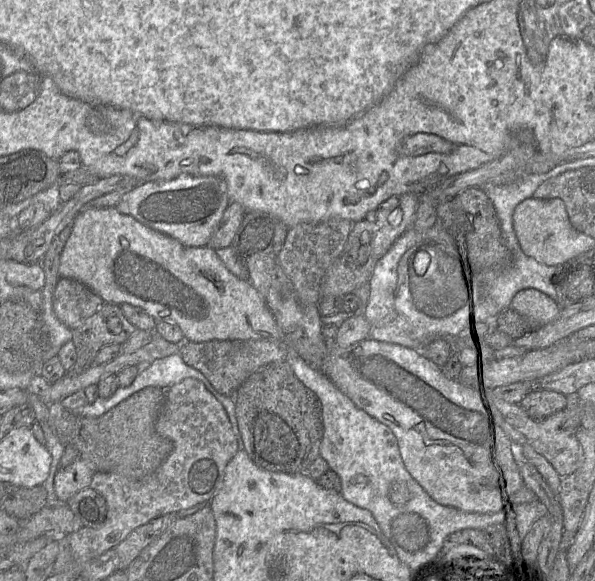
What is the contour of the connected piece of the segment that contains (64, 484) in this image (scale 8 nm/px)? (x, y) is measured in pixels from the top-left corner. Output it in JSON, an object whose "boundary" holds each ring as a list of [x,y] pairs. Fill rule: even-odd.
{"boundary":[[[81,458],[66,467],[60,467],[54,476],[57,498],[67,503],[74,494],[90,487],[95,472],[96,470]]]}

